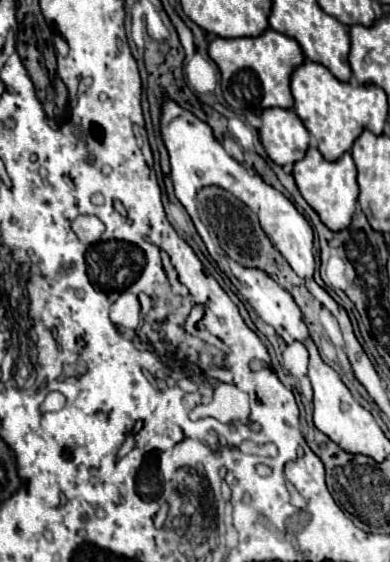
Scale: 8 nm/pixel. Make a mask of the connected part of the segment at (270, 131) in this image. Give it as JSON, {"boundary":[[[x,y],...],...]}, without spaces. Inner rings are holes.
{"boundary":[[[270,108],[260,118],[260,140],[274,164],[286,166],[304,158],[310,146],[310,134],[294,110]]]}

